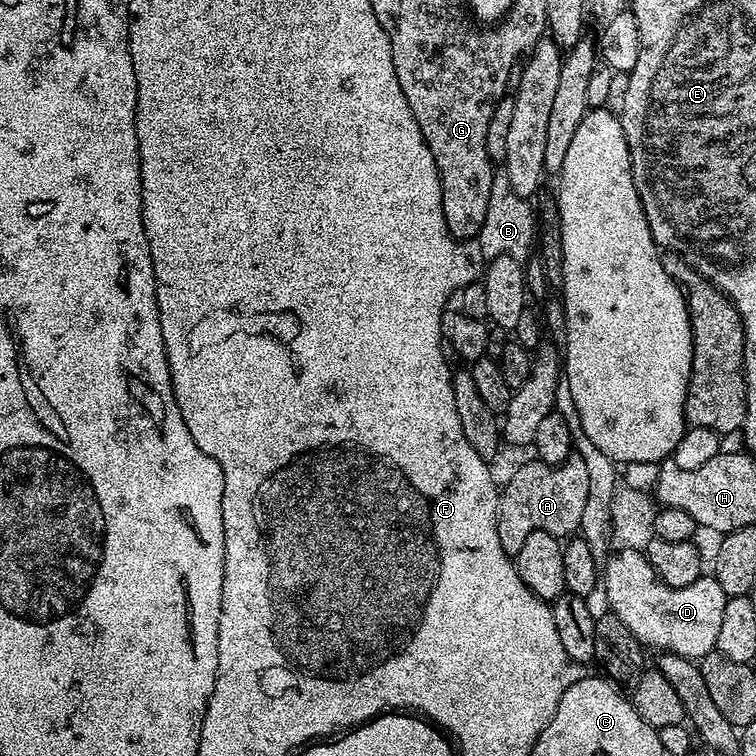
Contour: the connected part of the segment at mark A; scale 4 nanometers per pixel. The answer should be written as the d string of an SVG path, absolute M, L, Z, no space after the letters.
M577 454L560 464L543 464L535 458L529 460L529 464L522 465L509 478L508 485L505 488L503 485L498 492L498 540L508 554L522 550L522 542L526 542L527 536L534 534L534 530L546 530L561 538L571 537L580 527L586 498L589 497L589 475L585 463Z

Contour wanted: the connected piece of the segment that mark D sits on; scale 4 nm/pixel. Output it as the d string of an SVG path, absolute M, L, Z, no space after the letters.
M621 549L618 553L609 557L603 567L602 590L606 592L609 609L630 627L641 645L695 660L715 651L727 600L716 578L704 574L684 588L666 586L643 551Z

